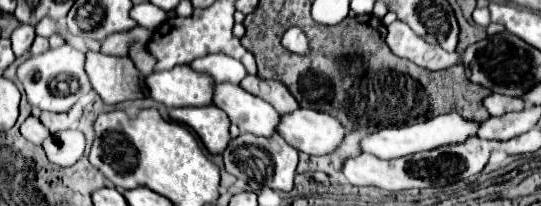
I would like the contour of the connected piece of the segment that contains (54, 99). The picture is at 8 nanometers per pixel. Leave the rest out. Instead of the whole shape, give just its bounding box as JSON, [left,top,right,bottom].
[17,44,89,112]

